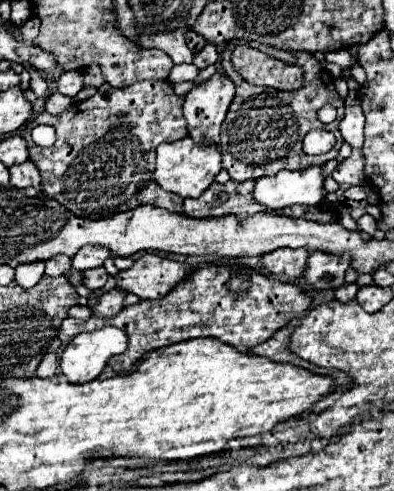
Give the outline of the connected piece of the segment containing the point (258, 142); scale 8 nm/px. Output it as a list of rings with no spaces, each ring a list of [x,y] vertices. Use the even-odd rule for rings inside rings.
[[[251,42],[251,46],[255,46],[255,48],[261,48],[263,52],[269,52],[269,54],[273,54],[273,56],[281,56],[283,60],[291,60],[291,62],[295,62],[295,64],[299,64],[301,68],[303,68],[303,76],[305,76],[305,80],[303,80],[303,88],[299,88],[297,92],[279,92],[279,90],[271,90],[271,88],[261,88],[261,86],[251,86],[251,84],[247,84],[245,80],[241,82],[241,84],[237,84],[237,92],[235,92],[235,98],[233,98],[233,102],[231,102],[231,108],[229,108],[229,112],[227,112],[227,120],[223,122],[223,136],[221,136],[221,144],[219,144],[219,150],[221,150],[221,156],[223,156],[223,168],[229,172],[229,176],[235,180],[235,182],[245,182],[245,180],[257,180],[257,178],[263,178],[263,176],[275,176],[275,172],[279,172],[279,170],[299,170],[299,168],[307,168],[307,166],[315,166],[315,164],[325,164],[325,162],[329,162],[331,158],[337,158],[337,152],[339,152],[339,146],[341,146],[341,136],[339,136],[339,132],[337,132],[337,122],[333,122],[333,124],[321,124],[319,122],[319,118],[317,118],[317,110],[323,106],[323,104],[333,104],[335,108],[339,108],[339,110],[343,110],[345,108],[345,102],[343,102],[343,98],[337,94],[337,90],[335,90],[335,84],[333,84],[333,78],[331,78],[331,74],[327,72],[327,70],[323,70],[323,66],[317,62],[317,60],[307,60],[307,58],[313,58],[313,54],[307,54],[307,52],[299,52],[297,56],[291,56],[291,54],[287,54],[287,52],[275,52],[273,48],[269,48],[269,46],[265,46],[265,44],[257,44],[257,42]],[[313,128],[325,128],[325,130],[335,130],[335,134],[337,134],[337,146],[331,150],[331,152],[327,152],[327,154],[321,154],[321,156],[307,156],[305,152],[303,152],[303,148],[301,148],[301,138],[309,132],[309,130],[313,130]]]

